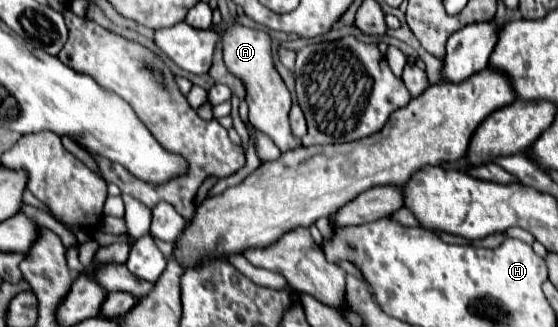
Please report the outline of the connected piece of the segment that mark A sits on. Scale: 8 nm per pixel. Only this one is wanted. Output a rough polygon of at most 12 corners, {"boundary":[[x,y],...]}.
{"boundary":[[234,23],[222,33],[228,71],[244,83],[250,123],[280,151],[290,131],[288,87],[270,35]]}

